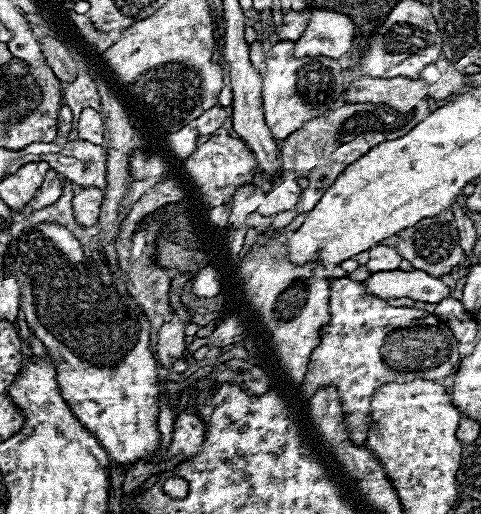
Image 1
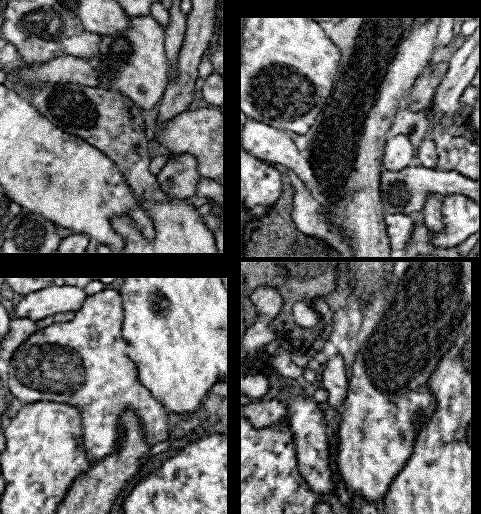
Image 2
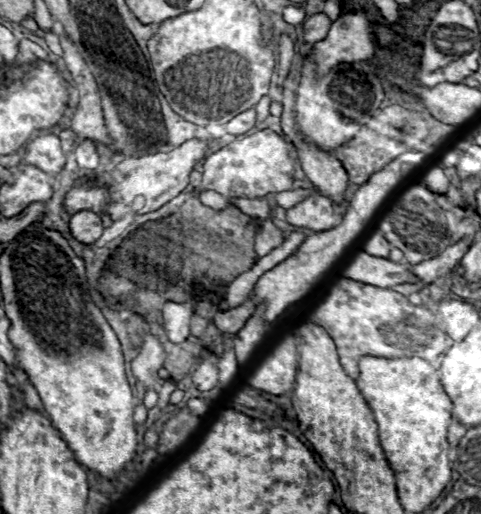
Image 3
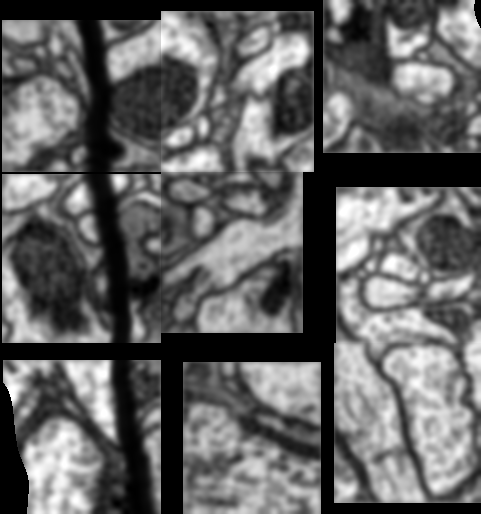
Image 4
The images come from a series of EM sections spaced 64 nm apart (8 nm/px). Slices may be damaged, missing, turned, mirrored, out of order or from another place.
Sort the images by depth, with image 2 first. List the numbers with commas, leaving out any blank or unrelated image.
2, 1, 3, 4

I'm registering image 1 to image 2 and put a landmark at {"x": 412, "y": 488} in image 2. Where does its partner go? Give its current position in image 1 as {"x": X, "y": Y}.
{"x": 87, "y": 466}

